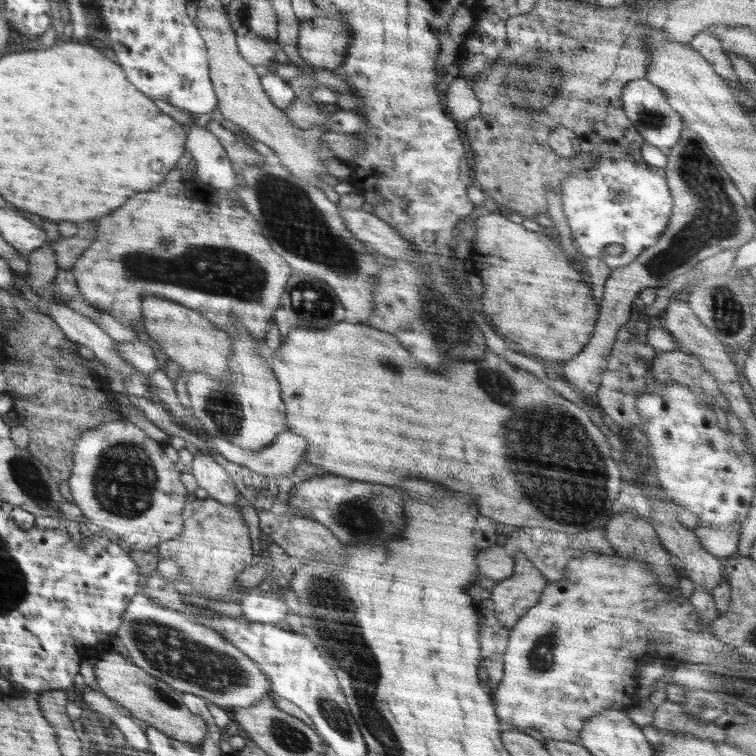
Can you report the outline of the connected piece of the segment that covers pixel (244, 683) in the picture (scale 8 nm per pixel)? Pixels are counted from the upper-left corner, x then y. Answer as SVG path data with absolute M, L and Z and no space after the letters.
M141 591L130 602L130 606L126 608L126 614L123 614L122 618L122 624L116 638L128 650L128 659L150 676L166 682L174 690L179 690L183 694L195 694L208 703L212 702L212 704L217 704L228 711L234 708L245 709L256 701L261 701L266 693L274 695L266 675L257 667L257 662L246 656L227 638L218 634L216 630L190 620L180 612L151 602L147 597L142 596Z

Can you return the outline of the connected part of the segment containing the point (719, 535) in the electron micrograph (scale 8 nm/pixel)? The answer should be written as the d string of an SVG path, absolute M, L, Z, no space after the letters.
M734 522L732 526L697 527L695 536L700 539L702 546L708 553L718 558L729 558L735 556L740 539L741 524Z

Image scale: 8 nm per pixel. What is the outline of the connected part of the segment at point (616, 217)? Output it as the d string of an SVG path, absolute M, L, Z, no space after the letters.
M608 152L602 154L598 160L586 174L571 174L567 180L561 184L561 189L558 192L564 208L564 214L568 219L573 234L573 240L579 248L580 253L585 256L599 256L603 253L604 248L608 244L620 244L624 251L618 256L608 255L603 260L608 267L615 269L618 267L628 266L634 262L638 255L648 247L651 247L658 237L664 232L668 221L670 220L670 212L672 212L672 198L666 186L665 172L656 170L654 166L642 164L640 160L633 158L624 158L618 152Z

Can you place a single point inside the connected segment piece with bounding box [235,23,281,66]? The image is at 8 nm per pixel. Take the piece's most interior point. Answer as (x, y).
(255, 49)

